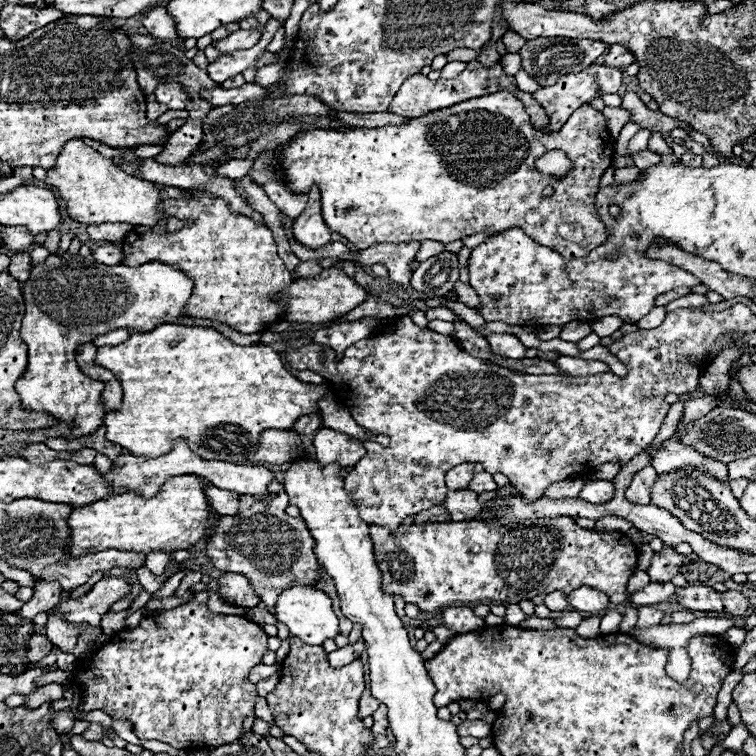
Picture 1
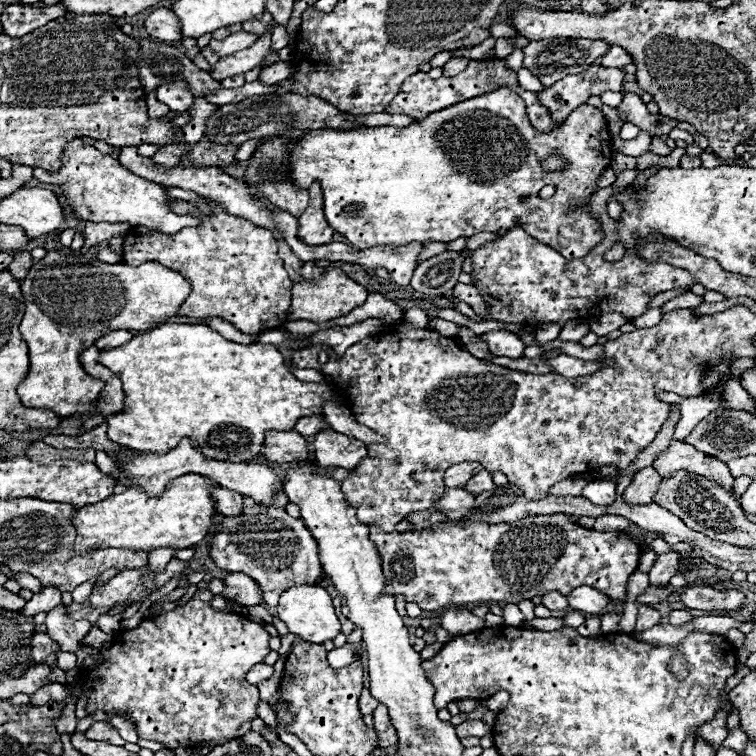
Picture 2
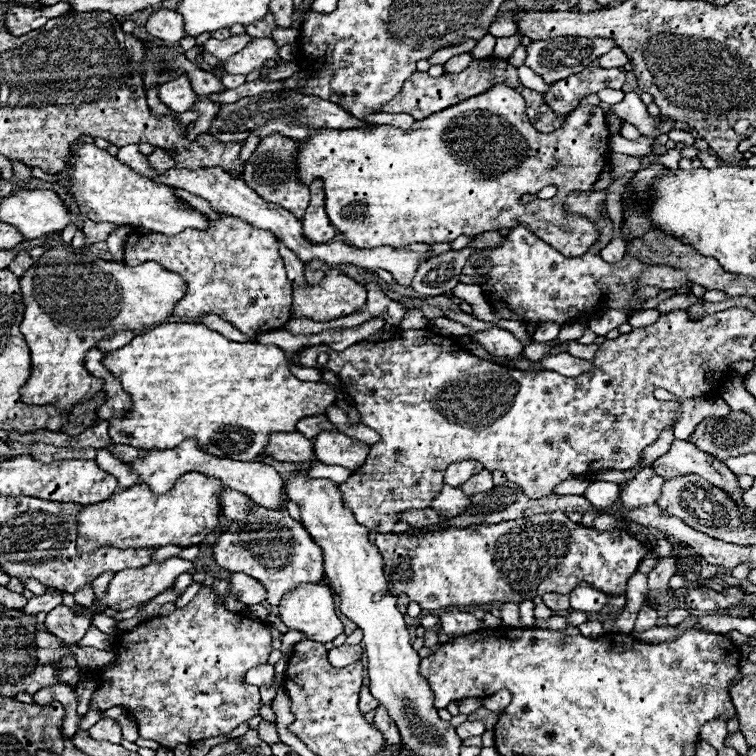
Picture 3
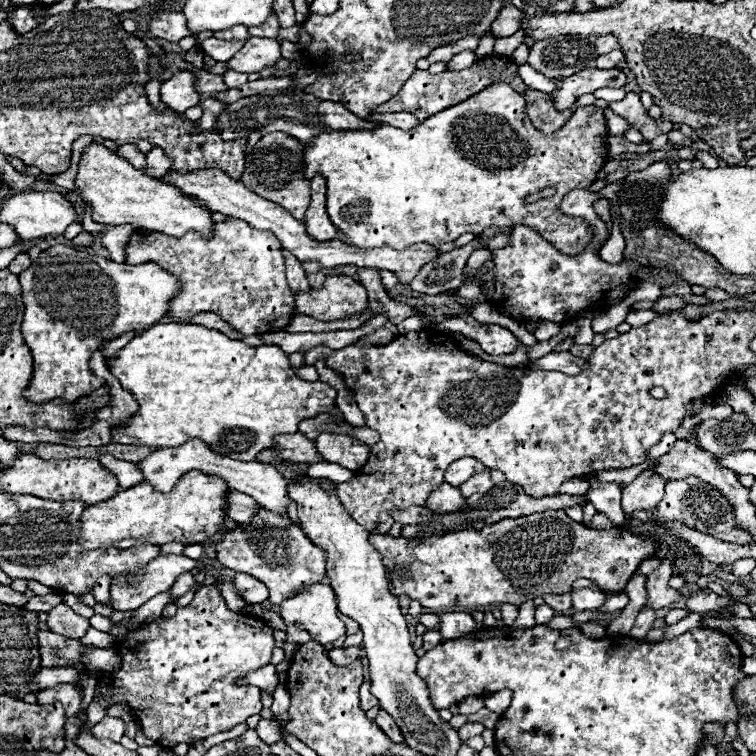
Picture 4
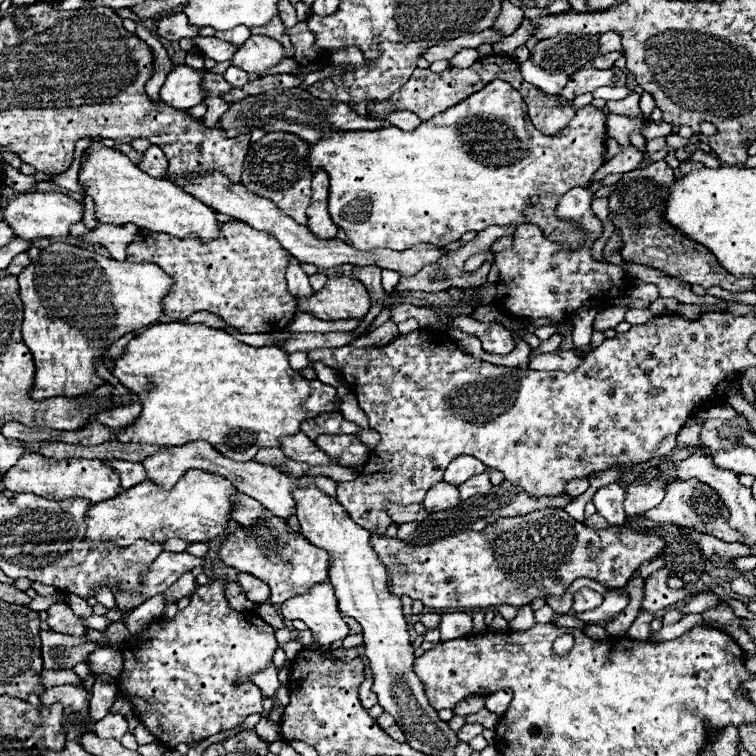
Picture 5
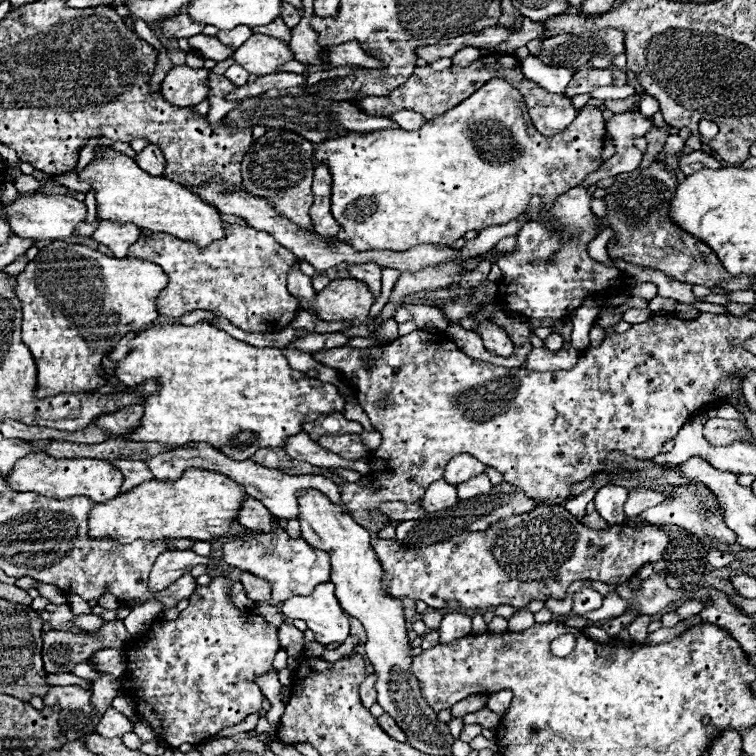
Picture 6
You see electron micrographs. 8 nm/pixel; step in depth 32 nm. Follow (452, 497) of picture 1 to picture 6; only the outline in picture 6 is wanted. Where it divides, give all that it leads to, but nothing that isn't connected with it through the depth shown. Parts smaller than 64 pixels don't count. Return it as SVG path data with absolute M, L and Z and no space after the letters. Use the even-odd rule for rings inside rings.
M436 480L428 486L426 494L420 498L420 506L426 512L438 512L444 508L450 508L454 502L458 502L456 488L448 484L446 480Z

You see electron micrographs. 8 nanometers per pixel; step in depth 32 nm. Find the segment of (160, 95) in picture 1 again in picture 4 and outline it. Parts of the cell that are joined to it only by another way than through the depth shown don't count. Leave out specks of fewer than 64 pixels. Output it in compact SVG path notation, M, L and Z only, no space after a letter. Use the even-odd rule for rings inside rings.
M178 70L172 78L168 78L160 88L162 102L176 110L184 112L200 102L200 94L196 90L196 76L190 70Z

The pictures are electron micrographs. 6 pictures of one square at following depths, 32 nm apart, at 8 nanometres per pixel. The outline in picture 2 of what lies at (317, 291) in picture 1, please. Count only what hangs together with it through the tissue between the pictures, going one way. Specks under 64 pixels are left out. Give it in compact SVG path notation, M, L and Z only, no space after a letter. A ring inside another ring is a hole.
M328 268L320 280L316 282L300 282L292 286L292 308L288 320L312 320L312 322L328 322L332 318L346 316L354 308L362 306L366 302L368 290L348 278L346 274L336 274L336 268Z

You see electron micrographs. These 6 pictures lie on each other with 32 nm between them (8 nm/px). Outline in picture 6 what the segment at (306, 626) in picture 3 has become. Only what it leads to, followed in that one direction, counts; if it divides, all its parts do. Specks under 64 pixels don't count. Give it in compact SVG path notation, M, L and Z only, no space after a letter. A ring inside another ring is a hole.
M332 582L308 596L288 598L282 612L292 620L304 620L320 644L344 642L350 636L350 616L340 608Z

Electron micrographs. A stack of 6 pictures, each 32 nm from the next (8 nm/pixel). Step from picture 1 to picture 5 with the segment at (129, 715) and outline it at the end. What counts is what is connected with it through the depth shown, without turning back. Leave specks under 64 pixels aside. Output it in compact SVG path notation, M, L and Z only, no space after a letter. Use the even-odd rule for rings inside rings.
M214 580L214 582L208 584L208 586L198 586L198 588L194 590L194 594L192 594L192 602L190 602L184 610L180 610L180 612L176 614L176 618L172 618L172 620L166 620L166 618L156 620L156 622L150 624L146 630L142 630L142 632L130 636L130 640L122 646L124 670L122 670L120 676L116 678L116 684L118 684L118 698L130 700L130 702L134 704L134 712L136 712L136 716L140 718L140 722L144 722L146 728L152 732L152 736L154 736L156 740L162 740L162 744L168 746L168 748L176 748L176 746L182 744L182 742L194 744L194 742L204 740L204 738L208 738L208 736L212 736L212 734L218 734L218 732L222 732L222 730L230 730L230 728L242 724L244 718L250 716L250 714L262 712L262 692L260 692L260 688L258 688L256 684L250 682L250 676L256 674L256 672L260 672L260 670L266 670L268 666L272 666L272 656L274 656L274 652L276 652L276 648L278 648L276 636L274 636L276 628L272 628L270 624L266 624L260 616L232 610L230 604L228 604L228 600L226 600L226 596L224 596L224 586L226 586L226 580Z

